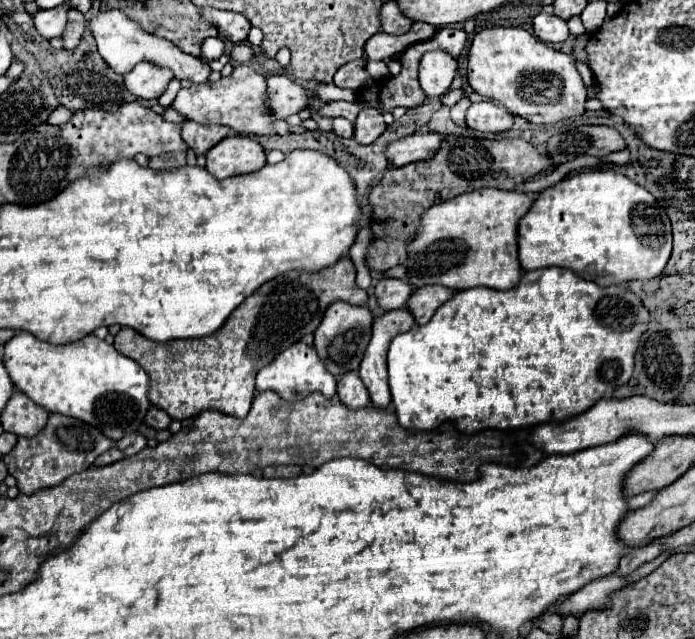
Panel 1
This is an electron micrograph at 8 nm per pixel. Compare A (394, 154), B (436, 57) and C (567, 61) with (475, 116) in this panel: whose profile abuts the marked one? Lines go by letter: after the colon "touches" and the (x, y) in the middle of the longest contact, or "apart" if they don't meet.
A: apart
B: apart
C: touches (501, 105)

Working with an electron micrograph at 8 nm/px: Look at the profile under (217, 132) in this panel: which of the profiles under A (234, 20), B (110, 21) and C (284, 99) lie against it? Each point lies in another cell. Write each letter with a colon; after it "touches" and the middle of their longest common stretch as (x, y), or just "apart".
A: apart
B: apart
C: apart

